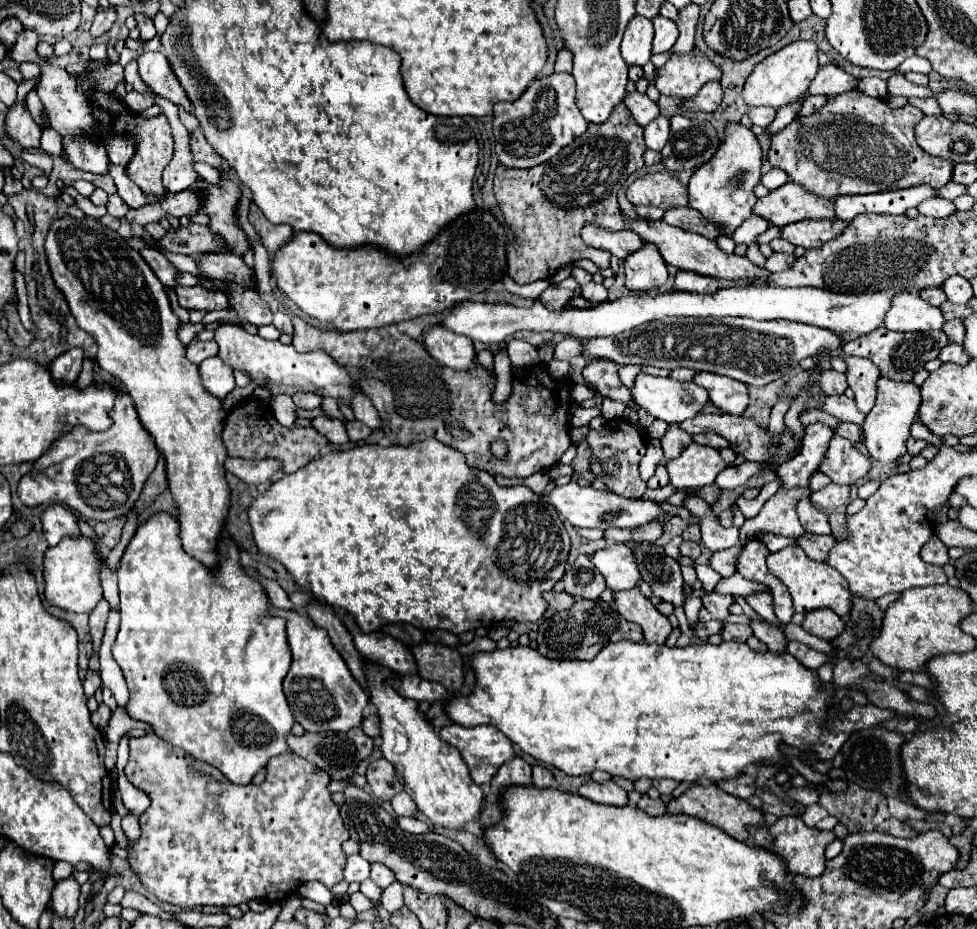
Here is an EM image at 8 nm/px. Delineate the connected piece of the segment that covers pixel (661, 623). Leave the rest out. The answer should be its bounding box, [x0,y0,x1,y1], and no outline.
[614,587,672,643]

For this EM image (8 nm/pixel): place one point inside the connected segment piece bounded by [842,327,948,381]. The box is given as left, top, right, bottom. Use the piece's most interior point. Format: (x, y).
(898, 356)

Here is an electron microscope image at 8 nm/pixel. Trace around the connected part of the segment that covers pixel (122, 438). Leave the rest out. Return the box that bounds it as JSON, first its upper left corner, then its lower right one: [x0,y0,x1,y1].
[18,393,158,521]

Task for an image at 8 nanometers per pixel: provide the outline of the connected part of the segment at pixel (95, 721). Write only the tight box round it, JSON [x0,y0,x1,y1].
[91,703,111,730]

